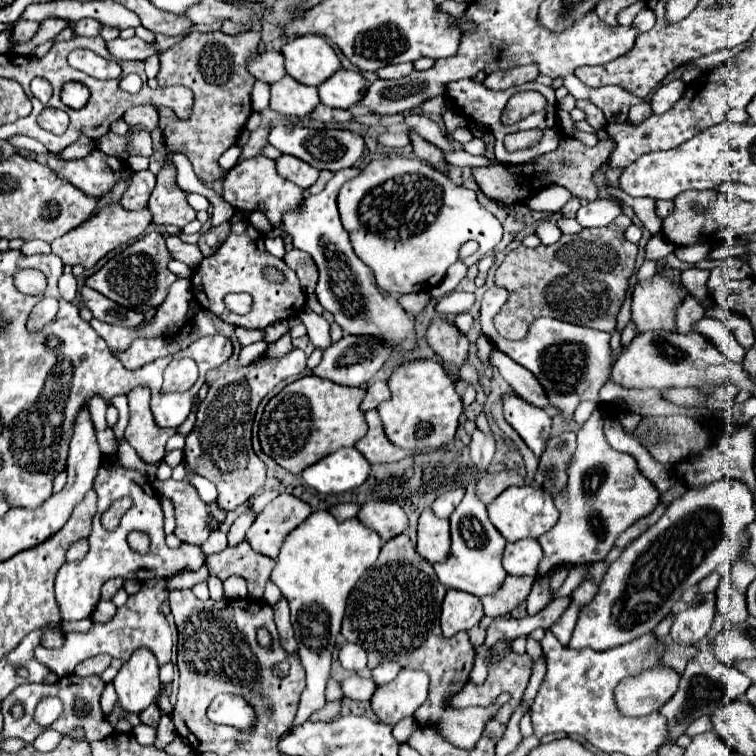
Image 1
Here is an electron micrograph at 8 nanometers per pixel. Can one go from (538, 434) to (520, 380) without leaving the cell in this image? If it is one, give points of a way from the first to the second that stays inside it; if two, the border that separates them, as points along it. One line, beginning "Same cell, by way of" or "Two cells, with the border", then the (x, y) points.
Two cells, with the border (511, 391), (514, 391), (516, 394), (518, 394), (519, 397), (522, 397), (524, 400), (526, 400), (526, 402), (533, 404), (535, 407), (544, 409)

